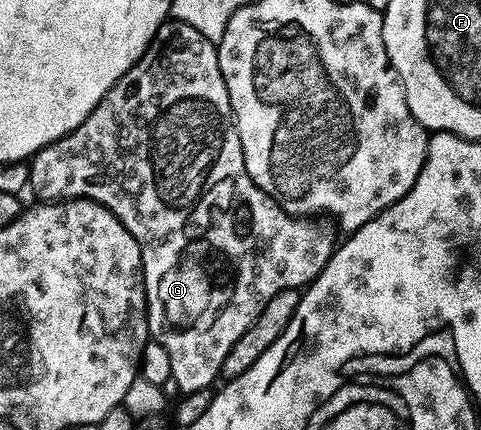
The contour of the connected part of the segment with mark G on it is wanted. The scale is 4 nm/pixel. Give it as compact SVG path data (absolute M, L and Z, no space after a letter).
M169 19L156 32L156 37L148 43L148 49L142 54L142 58L133 68L126 70L122 78L112 89L94 106L94 110L82 122L82 126L75 128L70 134L66 134L61 140L54 141L50 146L38 150L31 157L27 165L30 192L36 195L35 199L40 202L59 202L62 200L93 200L104 204L115 216L123 222L126 230L138 242L140 257L144 267L144 293L148 303L148 334L155 343L166 346L166 354L170 354L170 370L172 371L171 383L180 387L181 393L212 388L220 376L220 367L230 354L230 346L246 334L248 327L262 314L262 306L278 290L287 288L303 289L315 280L316 275L323 270L326 262L332 256L334 243L328 232L323 232L313 221L308 218L291 216L286 210L274 202L255 184L248 176L246 162L242 154L242 146L238 138L236 120L232 117L230 98L226 90L226 82L220 73L220 63L216 53L217 45L207 40L194 26L186 26L181 20Z

